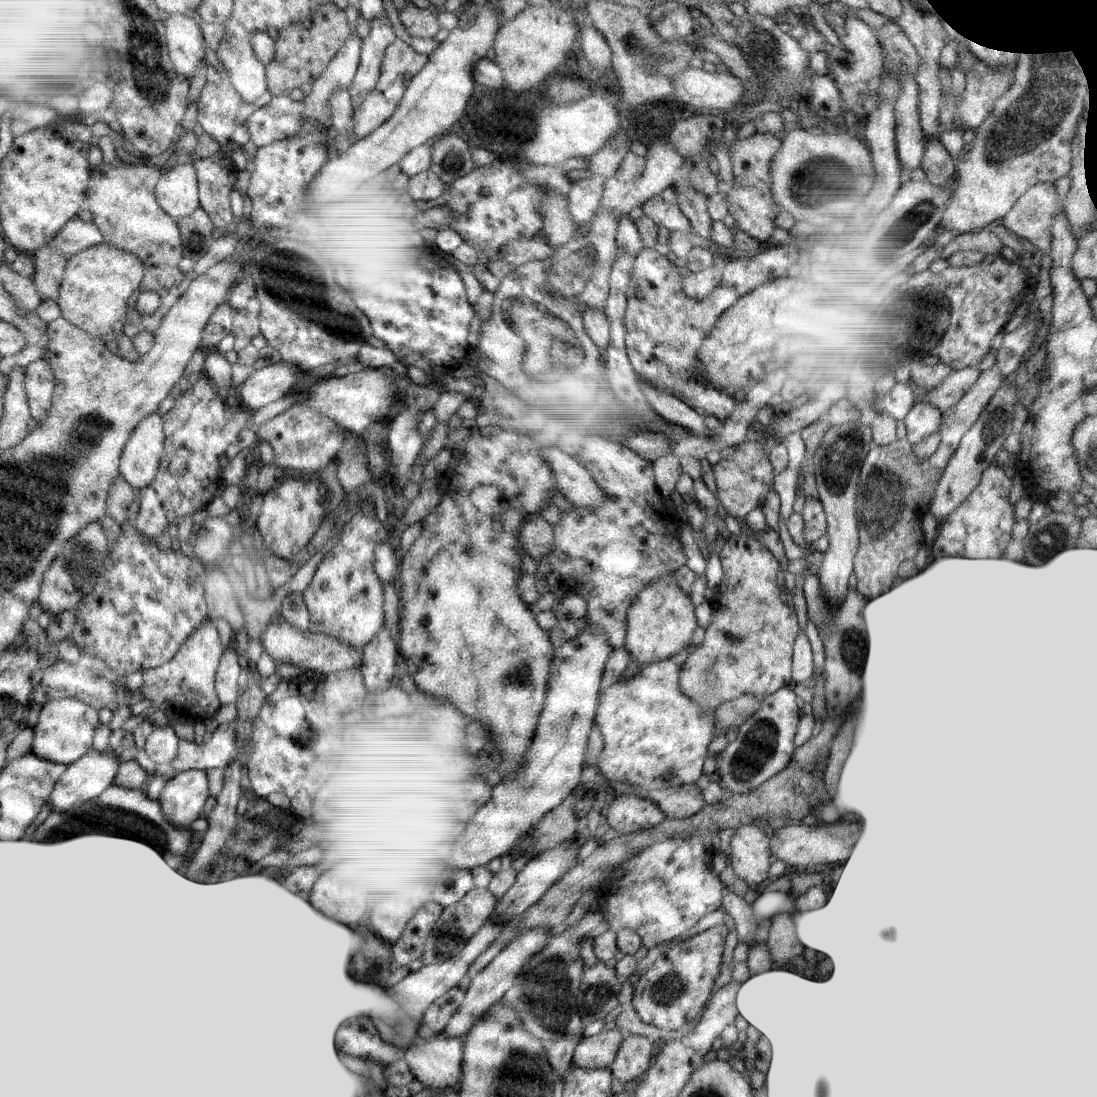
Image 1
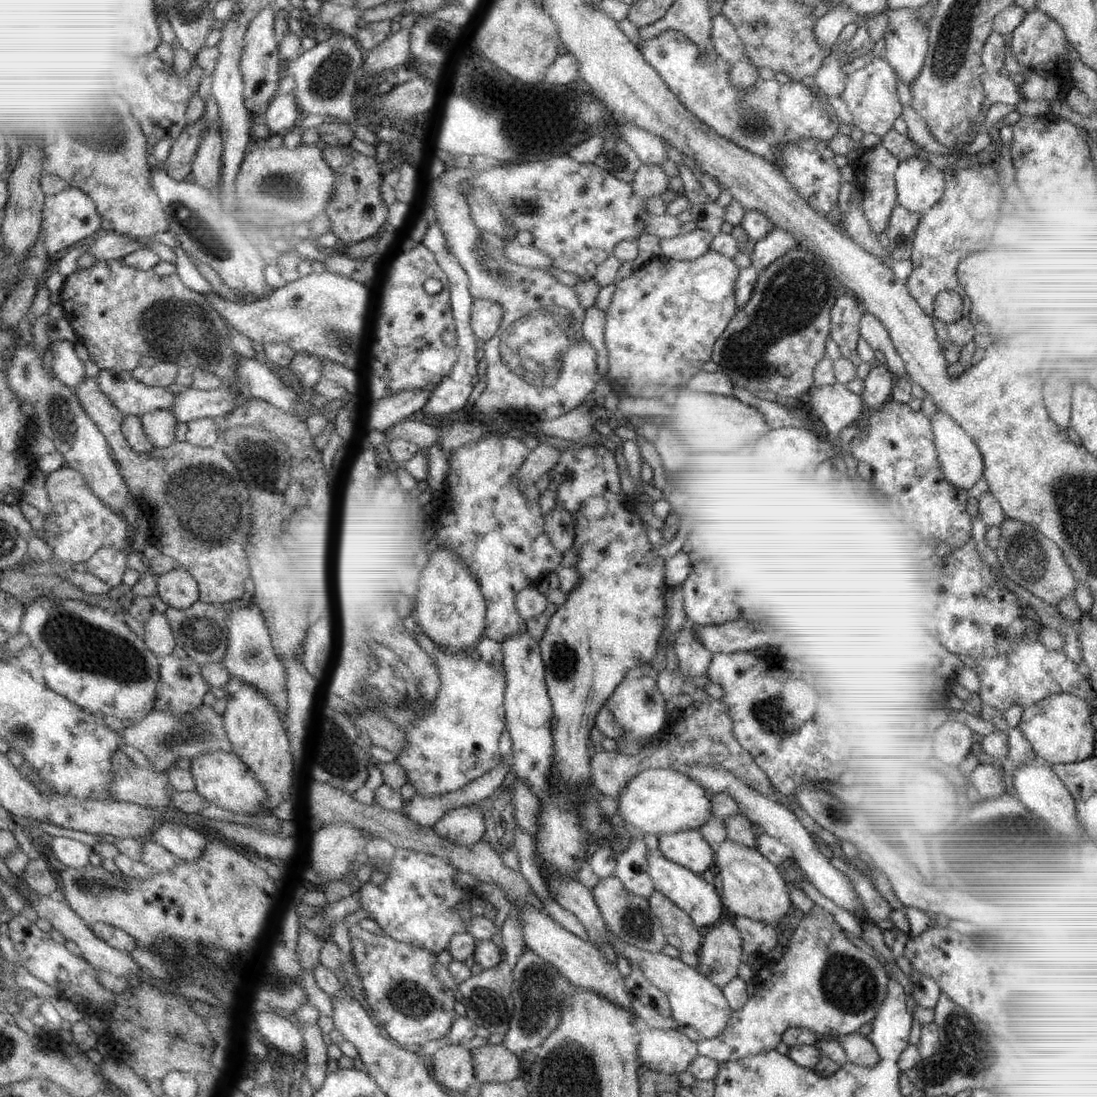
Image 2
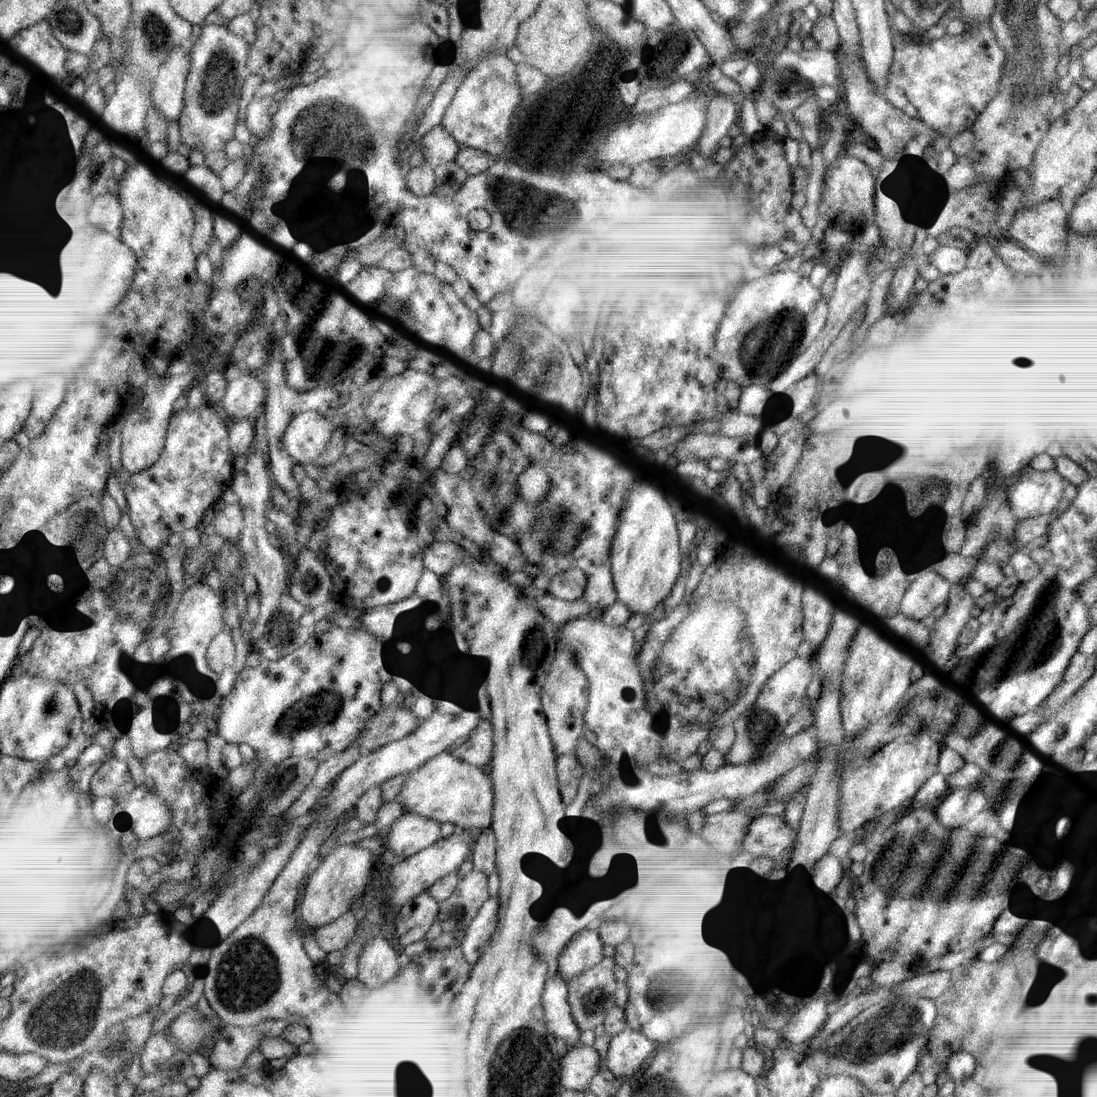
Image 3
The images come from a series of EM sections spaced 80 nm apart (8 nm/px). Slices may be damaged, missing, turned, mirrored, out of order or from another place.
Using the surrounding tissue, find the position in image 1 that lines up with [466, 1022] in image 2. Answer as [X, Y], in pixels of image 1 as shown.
[620, 1009]

